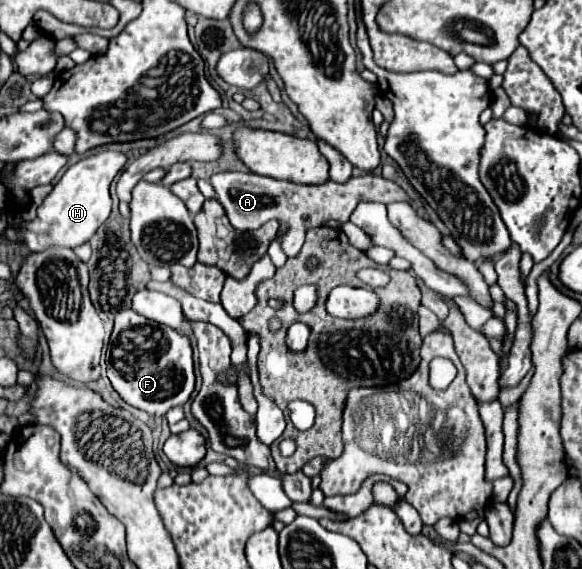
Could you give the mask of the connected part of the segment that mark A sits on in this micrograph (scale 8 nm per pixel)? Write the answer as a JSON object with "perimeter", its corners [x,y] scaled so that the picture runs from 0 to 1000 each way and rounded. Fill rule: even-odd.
{"perimeter":[[[387,301],[387,304],[369,304],[363,311],[363,325],[373,339],[373,353],[390,371],[390,381],[393,381],[400,399],[442,402],[445,388],[452,388],[452,395],[455,395],[462,385],[476,385],[479,392],[490,392],[493,402],[476,409],[476,424],[483,427],[483,438],[493,452],[507,452],[517,441],[521,409],[527,406],[527,399],[545,399],[545,395],[555,395],[558,388],[569,388],[569,385],[579,385],[586,392],[596,388],[586,402],[600,417],[600,427],[613,438],[631,441],[641,434],[637,417],[624,402],[617,402],[613,395],[607,395],[600,388],[600,378],[610,367],[610,360],[620,353],[651,353],[662,360],[672,353],[703,353],[703,343],[682,322],[675,322],[655,308],[644,308],[644,304],[613,308],[593,322],[579,322],[579,318],[562,315],[552,325],[514,325],[503,318],[445,311],[438,304]]]}

